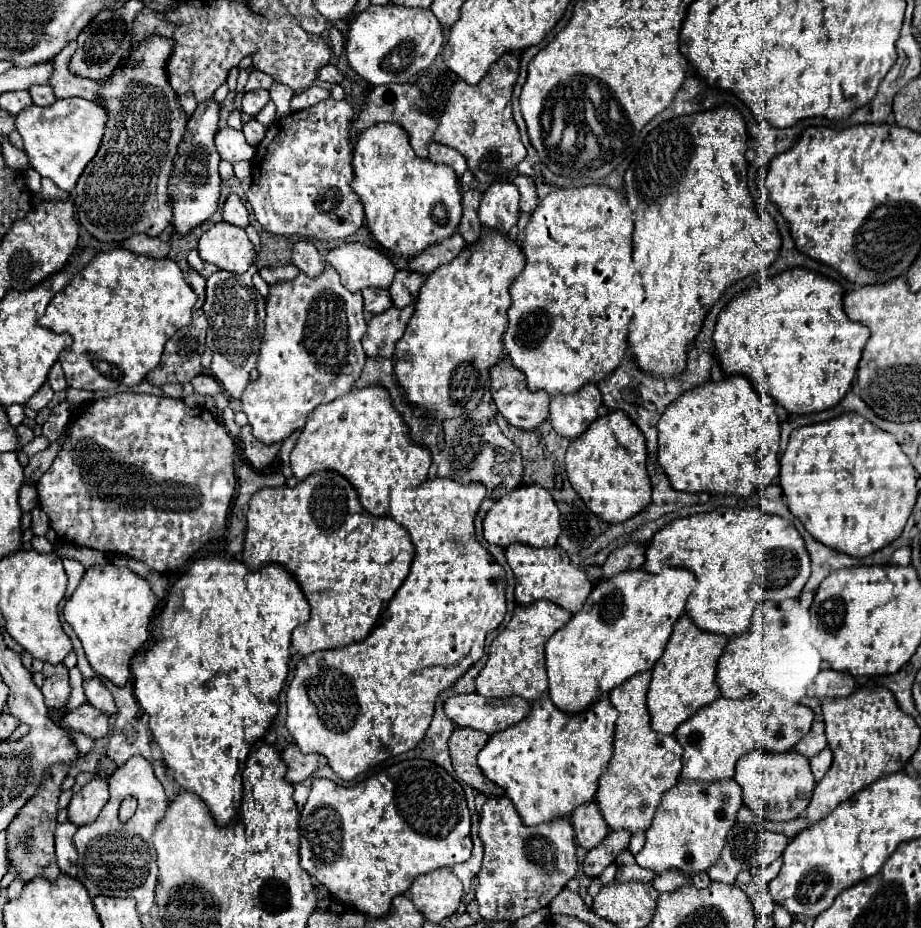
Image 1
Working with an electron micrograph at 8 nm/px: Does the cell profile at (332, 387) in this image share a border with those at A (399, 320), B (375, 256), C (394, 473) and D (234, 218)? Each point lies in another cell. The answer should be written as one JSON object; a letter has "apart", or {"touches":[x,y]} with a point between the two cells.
{"A":{"touches":[361,341]},"B":{"touches":[340,280]},"C":{"touches":[322,404]},"D":"apart"}

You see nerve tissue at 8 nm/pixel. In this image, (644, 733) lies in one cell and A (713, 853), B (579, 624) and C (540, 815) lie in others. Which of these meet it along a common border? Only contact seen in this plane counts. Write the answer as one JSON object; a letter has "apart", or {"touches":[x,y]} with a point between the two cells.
{"A":{"touches":[659,803]},"B":{"touches":[628,679]},"C":{"touches":[612,745]}}

